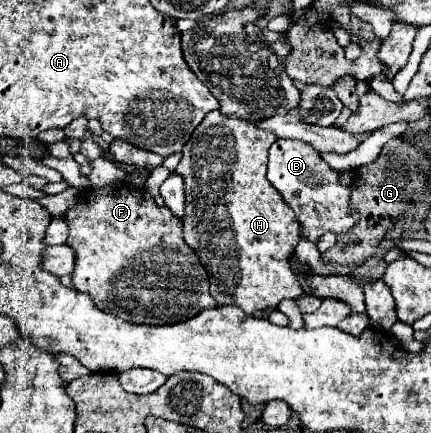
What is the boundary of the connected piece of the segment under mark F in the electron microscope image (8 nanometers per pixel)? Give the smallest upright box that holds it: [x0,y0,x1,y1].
[65,182,217,326]

